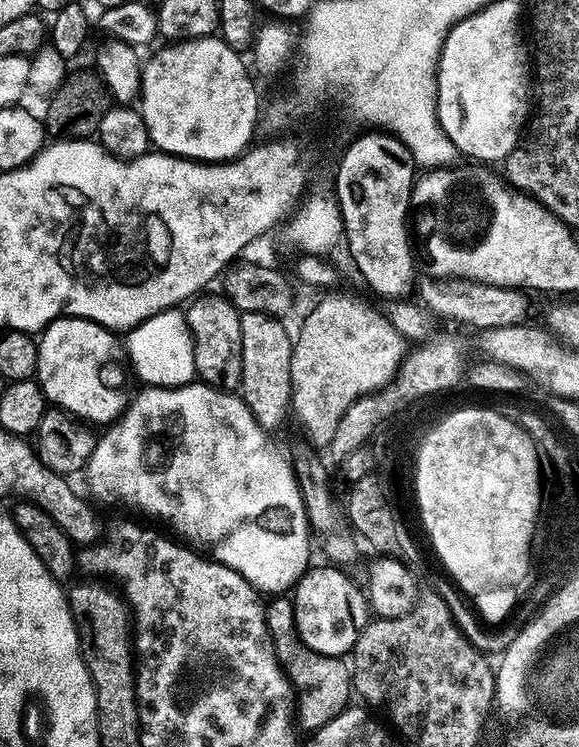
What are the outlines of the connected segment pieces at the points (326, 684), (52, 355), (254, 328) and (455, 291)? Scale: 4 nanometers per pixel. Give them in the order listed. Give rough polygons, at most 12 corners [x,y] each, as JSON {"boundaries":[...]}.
{"boundaries":[[[287,595],[264,617],[299,727],[315,730],[353,699],[352,669],[296,633]],[[61,316],[39,333],[45,401],[93,426],[124,413],[115,331]],[[240,313],[238,395],[263,428],[290,416],[293,333]],[[424,278],[419,303],[475,330],[525,323],[529,293]]]}

